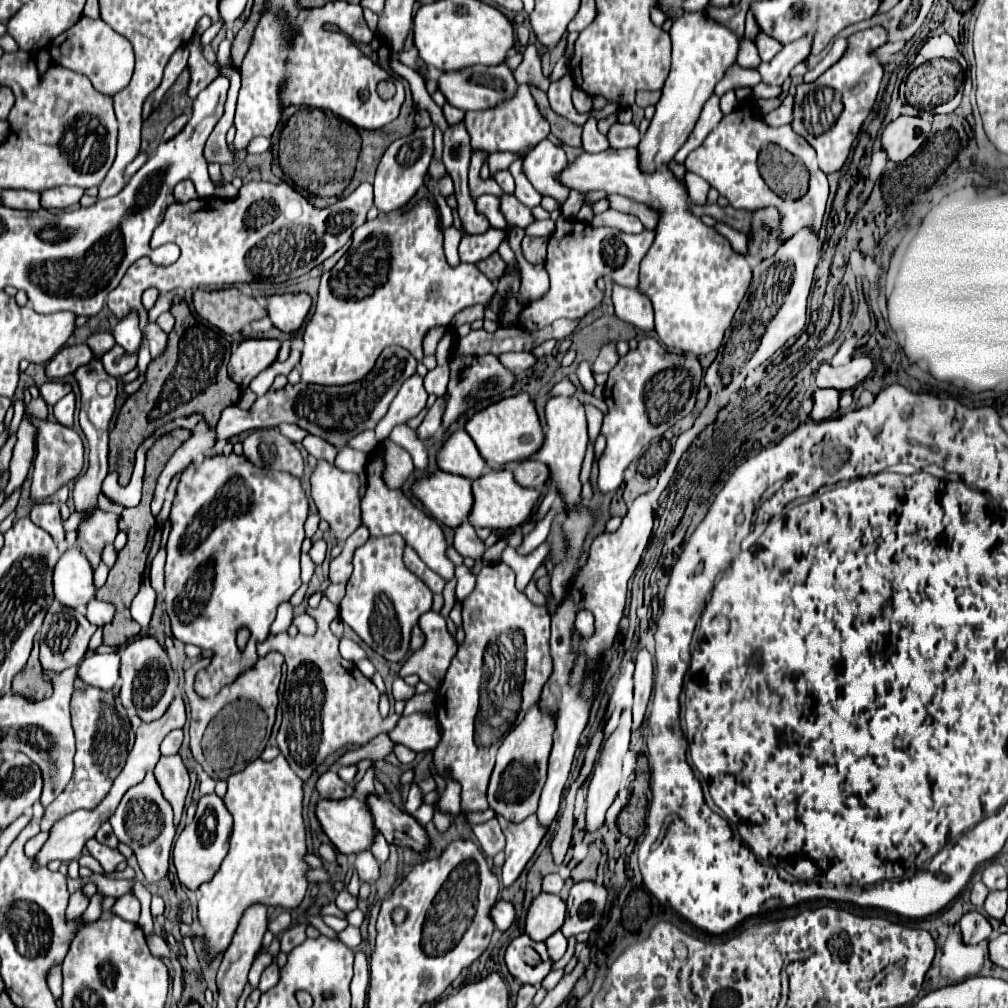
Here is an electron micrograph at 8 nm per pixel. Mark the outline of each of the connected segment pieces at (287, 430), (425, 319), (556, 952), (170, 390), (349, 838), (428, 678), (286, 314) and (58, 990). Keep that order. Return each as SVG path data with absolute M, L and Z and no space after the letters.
M282 423L280 425L280 431L282 431L282 435L286 435L290 441L294 441L294 443L298 443L298 441L302 441L308 433L302 429L302 427L298 427L298 425L288 425L288 423Z
M420 199L412 209L398 209L380 213L374 221L366 221L352 235L348 253L334 265L330 273L322 275L316 309L304 331L302 351L302 381L314 385L346 385L364 379L372 371L378 355L390 347L400 345L408 349L420 362L424 357L422 337L430 327L446 325L452 317L470 305L488 305L494 295L492 283L480 283L476 293L454 293L454 269L444 257L444 235L440 217L430 199Z
M556 931L554 935L550 935L550 937L546 939L546 945L548 945L548 953L550 953L552 961L558 961L558 959L562 959L562 955L566 953L568 939L562 935L562 931Z
M184 299L174 301L170 313L176 317L176 325L170 333L168 349L158 361L152 361L146 369L146 383L140 391L132 393L120 409L116 427L110 431L110 469L120 473L122 483L130 481L134 469L134 453L146 437L158 427L178 417L202 415L210 427L218 423L224 407L238 403L240 385L234 383L226 371L232 343L222 331L204 319L196 317Z
M356 797L340 801L322 799L316 805L316 815L324 833L340 853L356 855L358 851L366 851L372 847L376 827L366 801L360 801Z
M428 611L420 617L420 629L426 635L426 643L422 651L414 651L414 655L402 665L400 677L408 677L416 673L426 685L436 689L444 679L444 673L456 655L458 643L450 639L446 629L446 617L436 611Z
M284 293L272 295L268 305L268 315L284 333L294 333L306 321L312 307L312 297L308 293Z
M56 967L52 971L52 975L48 975L48 985L54 993L54 999L60 1001L60 997L62 997L62 971L60 971L60 967Z

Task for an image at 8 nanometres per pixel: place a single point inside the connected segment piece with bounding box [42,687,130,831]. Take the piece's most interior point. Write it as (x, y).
(101, 729)

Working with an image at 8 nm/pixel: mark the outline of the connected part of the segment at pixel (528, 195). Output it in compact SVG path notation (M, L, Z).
M516 159L512 165L510 165L510 169L508 169L510 173L512 173L512 177L514 177L514 181L516 181L516 199L520 201L520 203L524 203L524 205L528 205L528 207L536 207L536 205L540 205L540 201L542 201L542 195L532 187L532 183L528 181L528 177L526 177L526 173L524 173L524 169L522 169L522 159Z

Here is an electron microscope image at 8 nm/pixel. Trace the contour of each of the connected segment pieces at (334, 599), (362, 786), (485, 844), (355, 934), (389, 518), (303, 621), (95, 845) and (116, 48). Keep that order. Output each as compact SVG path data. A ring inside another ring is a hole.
M343 583L334 584L334 585L328 586L325 589L324 594L328 597L328 599L332 603L339 606L342 599L345 596L345 589L346 589L346 585Z
M371 765L364 777L358 782L355 788L355 792L359 797L362 797L363 799L366 799L366 797L372 793L374 793L374 765Z
M496 817L482 825L472 825L472 831L486 857L492 857L492 855L498 855L500 851L504 851L504 835L502 835L500 823Z
M346 927L342 933L338 933L338 937L340 937L340 941L342 941L346 947L350 947L350 949L356 949L356 947L360 945L360 941L362 941L358 927Z
M378 447L376 451L370 453L366 463L366 493L362 497L362 525L368 527L370 537L386 537L390 533L400 533L406 539L406 543L420 555L420 559L448 583L450 579L454 579L454 563L446 555L448 545L442 529L438 531L436 521L428 513L416 509L408 493L386 487L384 469L386 469L384 455L382 449Z
M304 613L304 615L300 615L300 617L294 617L292 625L296 625L296 627L298 627L298 631L300 631L300 633L304 633L304 635L312 635L312 633L316 631L314 619L312 619L312 617L308 617L306 613Z
M90 839L86 843L86 849L90 851L90 855L84 855L78 859L80 865L84 867L90 867L94 873L100 873L102 869L104 871L114 871L118 867L118 863L126 861L124 855L118 851L118 849L112 849L112 847L106 847L102 843L98 843L96 839ZM102 865L102 867L100 867Z
M82 17L78 23L86 23L86 41L82 41L82 57L80 57L80 71L92 81L94 89L114 97L118 91L122 91L132 77L132 69L134 69L134 53L132 53L132 45L126 37L118 35L116 31L112 31L110 25L102 23L102 19L88 19Z

